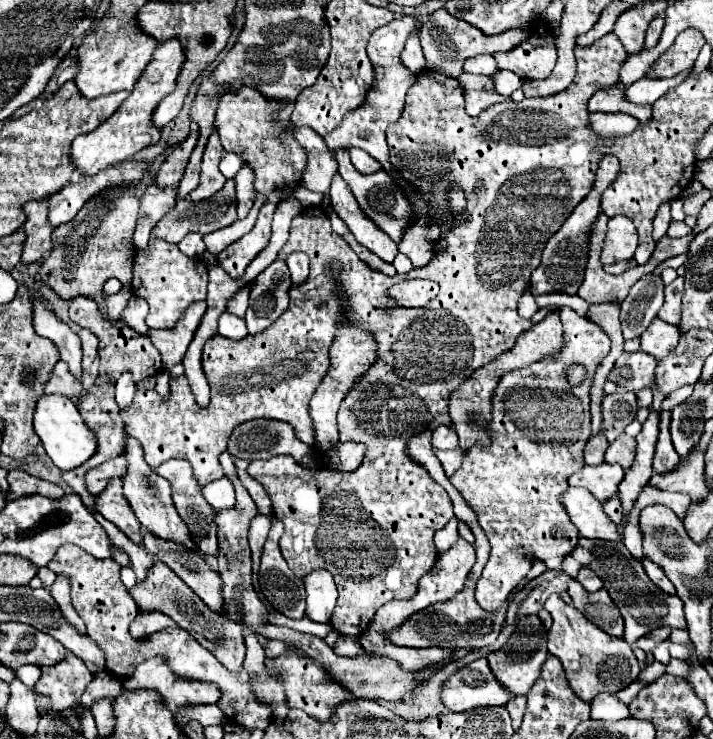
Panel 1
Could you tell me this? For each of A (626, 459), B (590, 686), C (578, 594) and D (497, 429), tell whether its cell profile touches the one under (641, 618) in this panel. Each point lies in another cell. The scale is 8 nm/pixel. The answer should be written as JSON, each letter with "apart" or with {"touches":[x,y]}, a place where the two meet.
{"A":"apart","B":{"touches":[627,642]},"C":{"touches":[617,607]},"D":{"touches":[568,553]}}

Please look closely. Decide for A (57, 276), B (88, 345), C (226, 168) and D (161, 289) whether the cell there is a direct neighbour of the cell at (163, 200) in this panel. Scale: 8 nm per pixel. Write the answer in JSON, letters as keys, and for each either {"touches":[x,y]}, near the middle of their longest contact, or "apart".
{"A":{"touches":[136,225]},"B":"apart","C":"apart","D":{"touches":[145,246]}}

